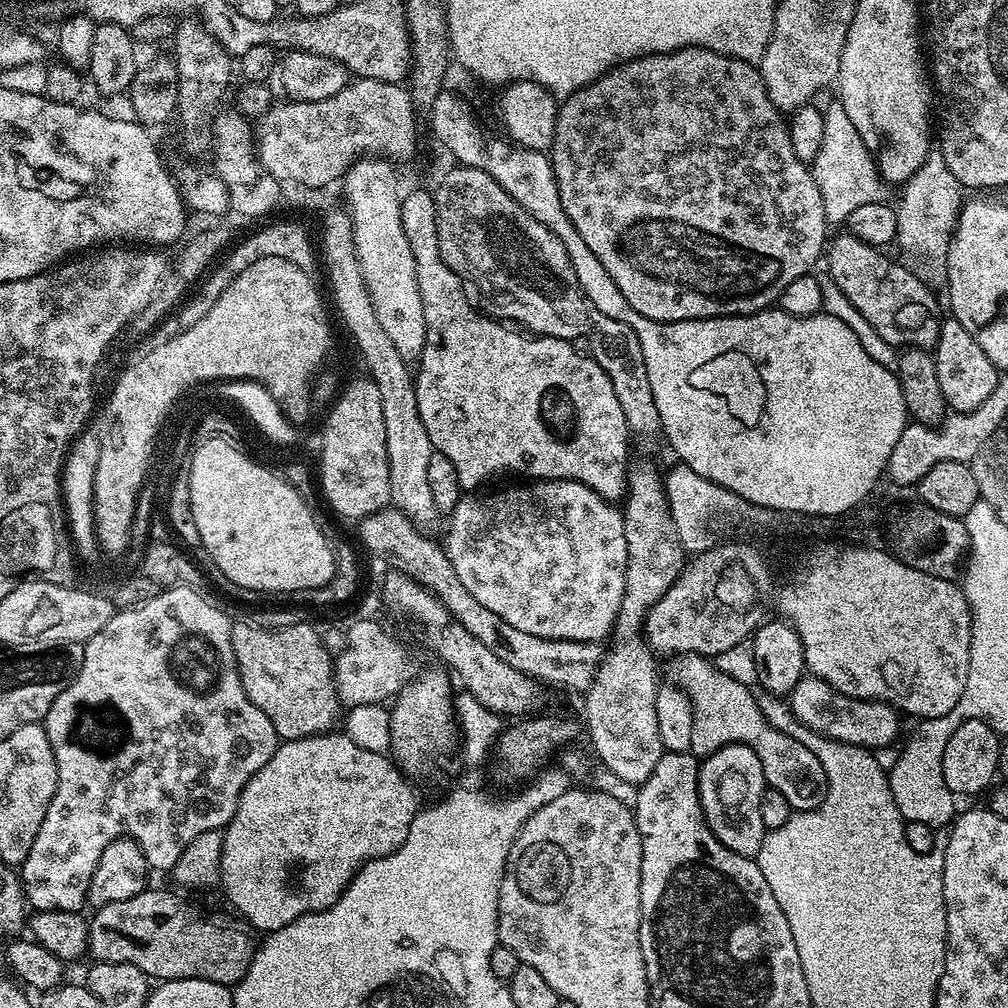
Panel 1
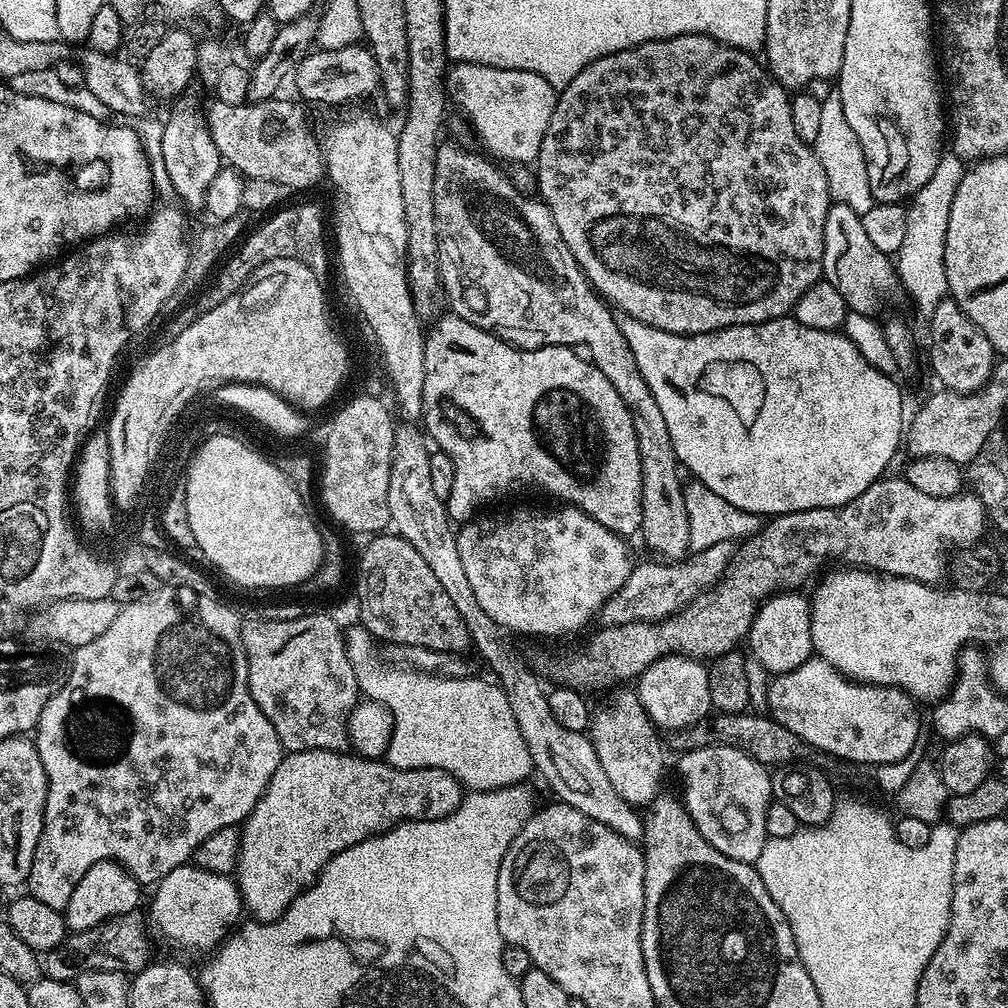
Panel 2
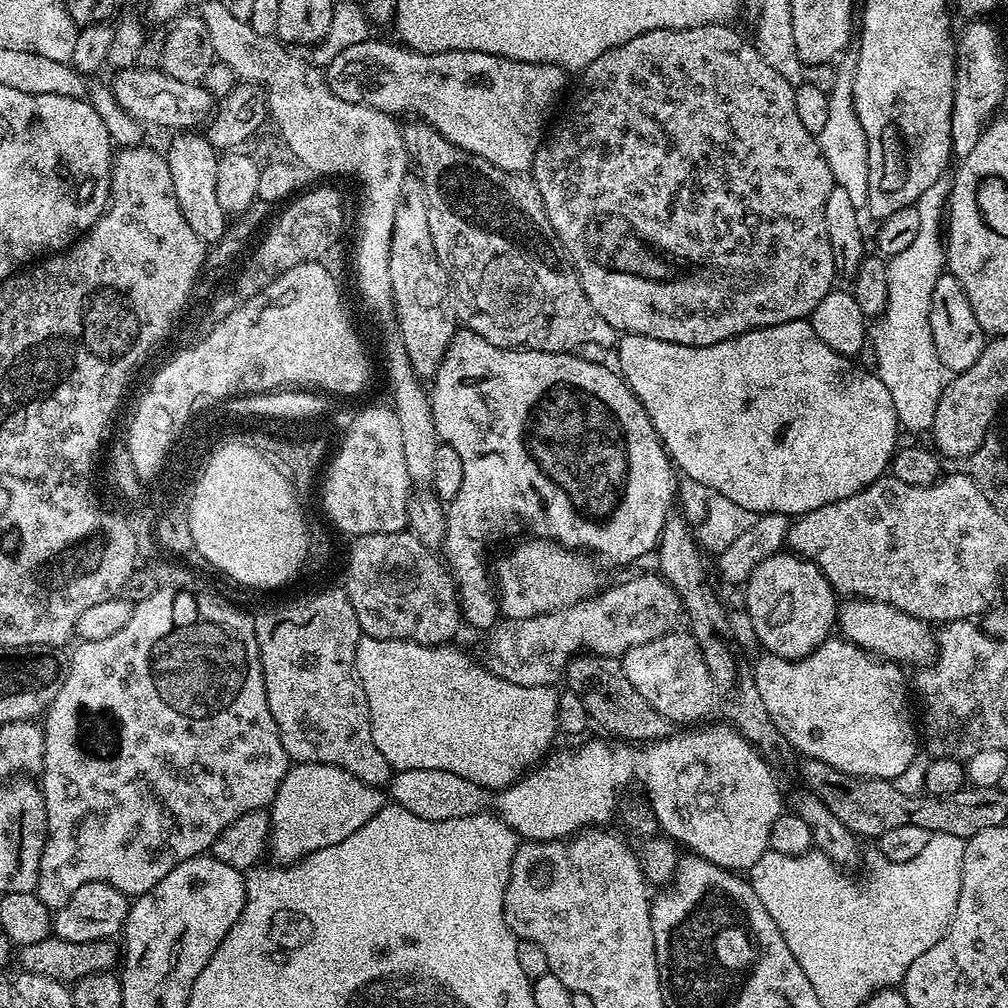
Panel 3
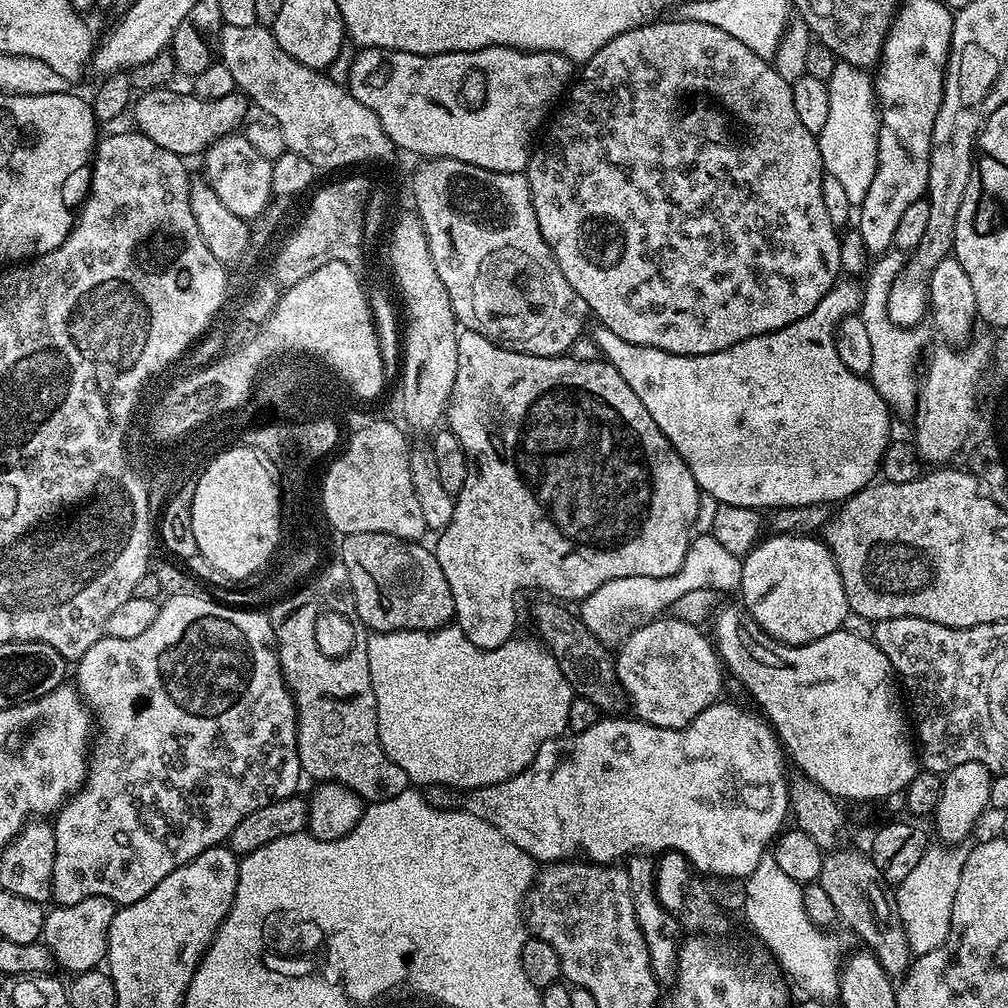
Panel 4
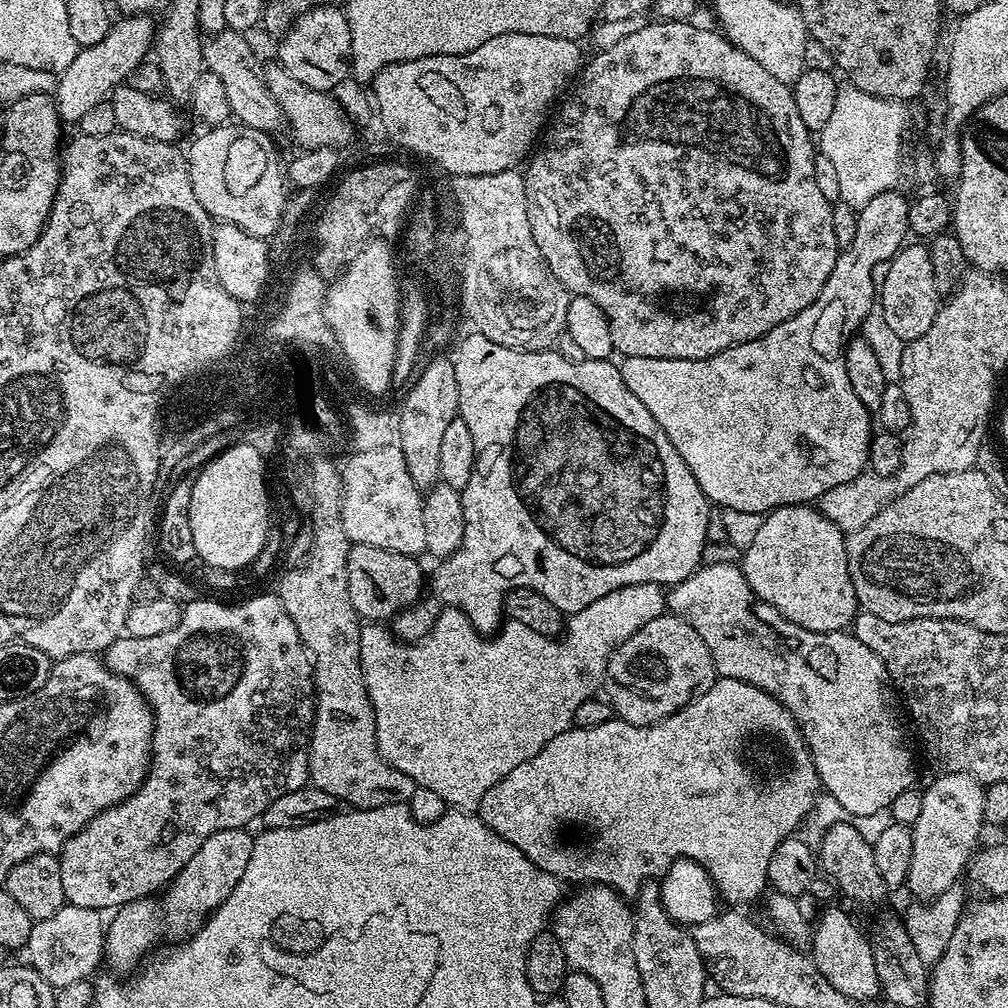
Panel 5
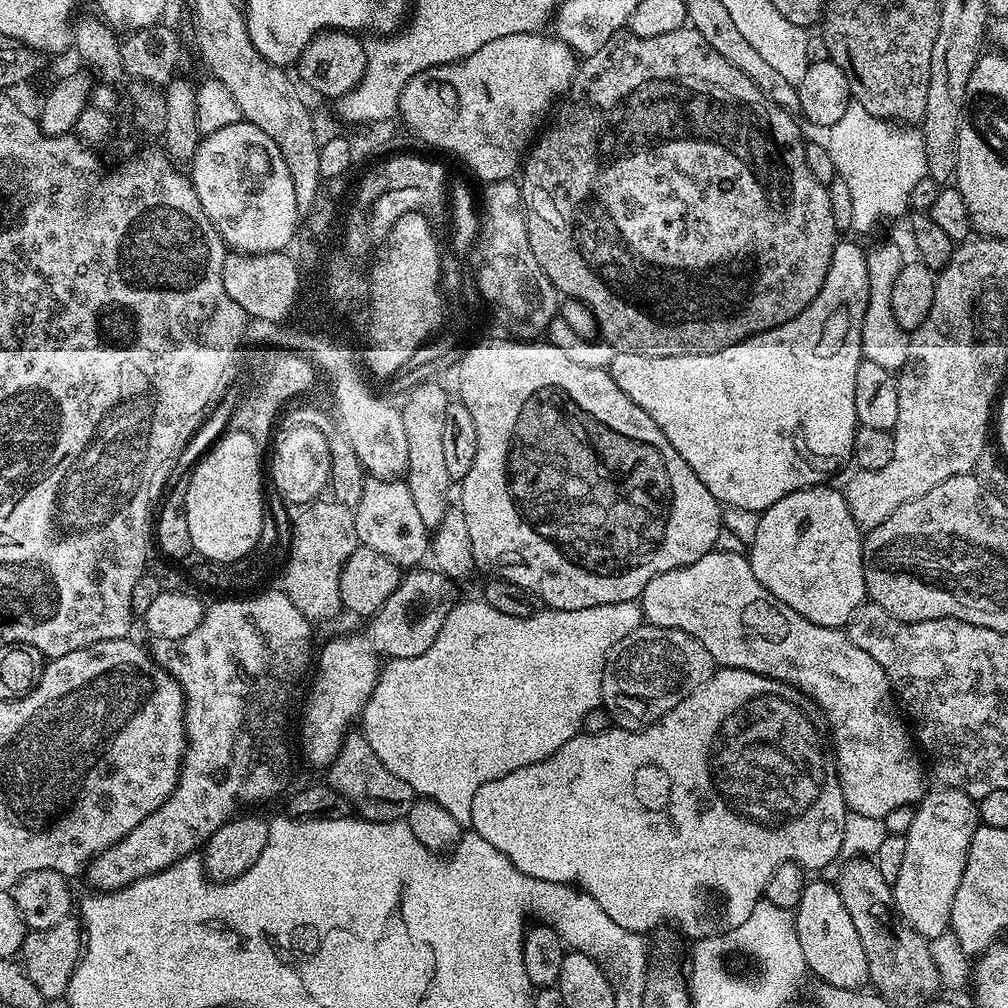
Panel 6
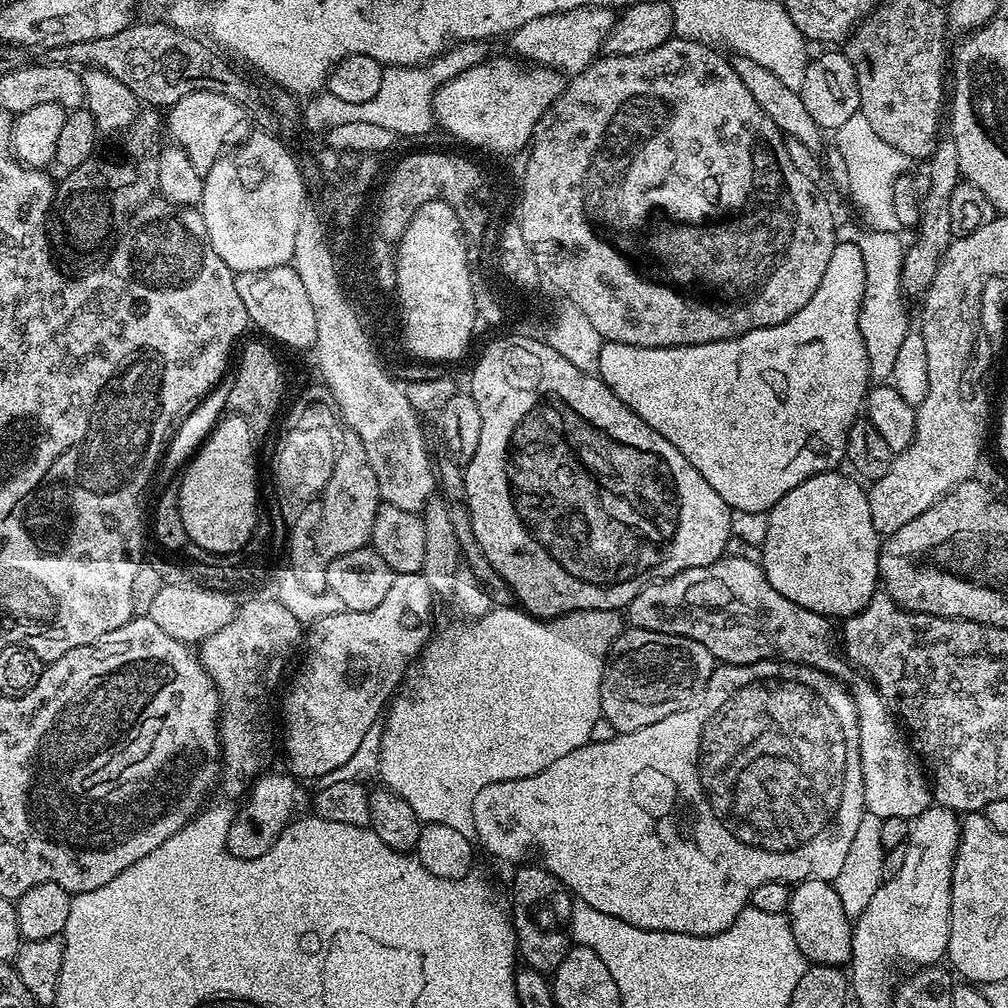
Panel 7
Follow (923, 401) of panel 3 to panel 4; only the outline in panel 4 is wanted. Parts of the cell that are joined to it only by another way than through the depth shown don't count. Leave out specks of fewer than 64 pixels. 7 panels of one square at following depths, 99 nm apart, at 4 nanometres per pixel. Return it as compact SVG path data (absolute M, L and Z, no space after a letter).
M889 250L871 261L866 272L868 281L864 284L864 301L858 308L858 314L866 326L866 331L870 333L870 347L874 349L874 366L870 373L872 384L897 417L911 417L916 410L918 387L916 355L924 344L924 328L920 326L900 328L890 320L890 314L887 313L887 298L890 296L890 288L894 284L895 276L900 272L901 265L901 253L896 250Z

